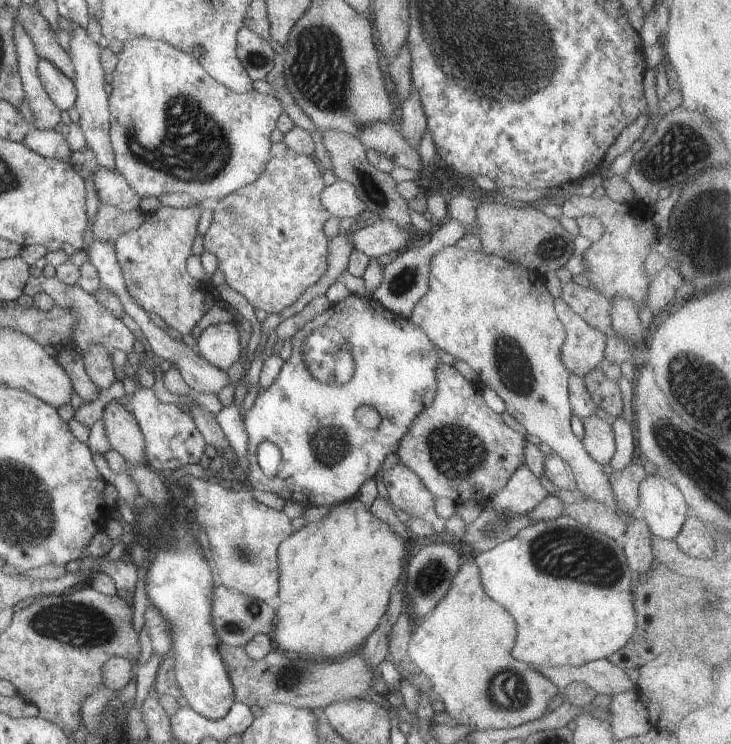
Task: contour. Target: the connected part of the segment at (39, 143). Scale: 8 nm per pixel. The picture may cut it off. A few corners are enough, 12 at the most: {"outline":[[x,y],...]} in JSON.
{"outline":[[32,127],[22,143],[49,159],[68,161],[73,153],[55,129]]}

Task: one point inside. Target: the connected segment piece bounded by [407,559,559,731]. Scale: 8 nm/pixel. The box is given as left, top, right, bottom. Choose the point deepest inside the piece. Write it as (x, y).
(463, 646)

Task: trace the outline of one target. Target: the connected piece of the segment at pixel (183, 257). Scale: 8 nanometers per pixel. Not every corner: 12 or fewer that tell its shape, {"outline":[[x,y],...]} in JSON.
{"outline":[[160,207],[113,244],[130,296],[183,335],[206,314],[186,271],[202,210]]}

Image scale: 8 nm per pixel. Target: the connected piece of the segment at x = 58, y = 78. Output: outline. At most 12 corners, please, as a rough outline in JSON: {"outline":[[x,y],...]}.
{"outline":[[39,57],[37,73],[49,98],[68,111],[77,99],[72,79]]}

